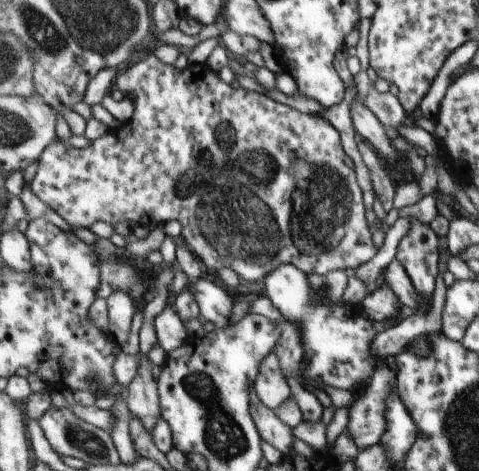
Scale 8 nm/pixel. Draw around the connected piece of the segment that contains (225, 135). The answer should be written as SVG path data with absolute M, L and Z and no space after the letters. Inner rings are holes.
M149 52L145 60L133 64L123 73L119 72L116 77L113 88L121 91L124 96L133 97L132 118L121 124L119 128L111 129L103 137L93 141L88 148L73 148L68 142L54 141L38 159L37 174L30 182L31 192L41 202L49 205L49 208L65 219L71 227L89 229L95 222L104 221L113 225L125 221L132 226L141 223L153 228L177 220L183 227L178 241L181 241L200 262L203 262L207 270L217 272L231 267L247 282L263 282L267 274L274 273L274 270L279 269L283 264L291 264L310 276L311 274L325 275L337 270L345 271L347 268L358 269L372 259L376 259L380 250L379 246L375 246L377 225L371 226L371 218L367 218L367 206L363 202L363 190L357 185L353 168L344 162L346 154L343 150L341 134L325 116L301 113L285 104L275 102L265 94L225 84L217 77L217 72L211 71L202 61L193 61L185 69L176 70L173 65L163 64Z

